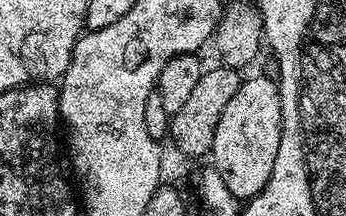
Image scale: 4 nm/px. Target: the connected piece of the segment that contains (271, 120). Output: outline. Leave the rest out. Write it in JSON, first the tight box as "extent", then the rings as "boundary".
{"extent":[211,77,281,199],"boundary":[[[248,77],[242,80],[239,91],[235,91],[235,99],[227,103],[223,115],[219,115],[219,127],[215,127],[215,139],[211,150],[212,168],[216,169],[219,179],[227,183],[227,191],[238,199],[248,199],[259,195],[263,187],[267,187],[267,179],[271,179],[271,171],[275,171],[275,155],[279,155],[279,139],[281,138],[281,86],[269,77]]]}

